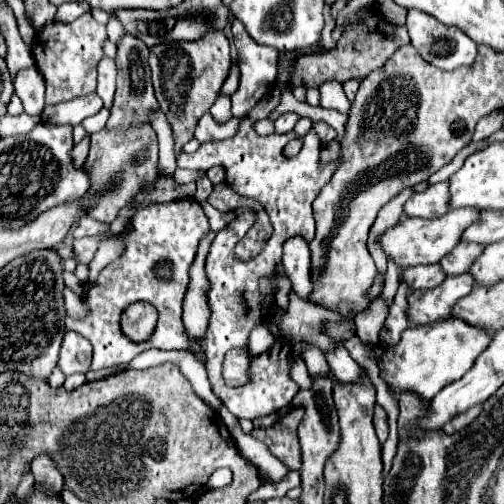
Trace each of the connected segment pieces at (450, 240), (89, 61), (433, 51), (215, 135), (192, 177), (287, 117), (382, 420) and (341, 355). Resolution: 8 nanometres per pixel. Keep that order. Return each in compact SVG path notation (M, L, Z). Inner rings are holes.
M452 209L440 219L420 219L420 217L404 217L398 221L398 225L390 227L382 237L380 245L388 257L396 261L398 267L416 267L416 265L426 265L426 263L438 263L444 255L448 255L458 243L460 243L460 233L472 225L480 217L480 209Z
M84 13L72 23L50 23L36 33L32 55L40 73L46 79L46 105L56 105L96 91L96 65L104 57L102 43L106 27L96 23L90 13Z
M410 9L410 11L408 11L406 27L408 27L408 33L410 33L412 45L414 45L414 47L418 49L418 53L420 53L428 63L432 63L434 67L452 71L452 69L462 67L462 65L472 65L472 61L476 59L478 47L476 47L476 43L474 43L468 35L462 33L462 29L448 27L448 25L436 21L436 19L434 19L432 15L428 15L428 13L420 13L418 9Z
M206 113L204 117L200 117L198 125L196 125L196 139L200 143L208 143L208 141L220 141L220 139L231 138L236 133L236 125L240 125L241 118L232 119L224 125L214 123L212 115Z
M177 168L172 177L174 177L174 181L176 181L178 185L184 185L184 183L190 183L190 181L198 181L202 175L204 175L204 170Z
M284 113L282 117L276 119L276 133L283 134L286 131L292 131L294 129L294 123L298 121L300 117L296 113Z
M380 405L374 407L374 427L376 427L376 435L380 443L384 443L388 437L388 415Z
M338 345L332 355L326 355L332 375L340 381L360 381L360 365L350 357L344 345Z

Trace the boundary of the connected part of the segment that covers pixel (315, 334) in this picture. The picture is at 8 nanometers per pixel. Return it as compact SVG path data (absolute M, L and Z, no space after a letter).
M290 293L290 307L280 319L280 331L296 341L310 341L316 347L322 349L322 353L333 352L335 341L326 333L324 321L332 323L344 323L353 320L355 314L349 317L342 317L329 311L320 305L308 305L294 293Z

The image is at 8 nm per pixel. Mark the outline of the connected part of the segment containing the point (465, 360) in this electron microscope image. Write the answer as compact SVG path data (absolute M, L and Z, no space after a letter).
M448 317L444 321L432 325L420 325L420 329L408 327L402 333L400 343L394 349L386 351L386 359L390 359L396 367L394 375L384 375L386 383L398 393L410 389L418 393L422 399L432 399L448 381L458 381L476 361L476 357L490 345L492 335L484 329L476 329L458 317Z

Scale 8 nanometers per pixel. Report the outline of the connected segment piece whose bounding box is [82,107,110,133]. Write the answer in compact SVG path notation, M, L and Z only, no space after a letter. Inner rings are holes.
M100 109L96 115L90 115L82 121L82 127L88 131L88 133L96 133L96 131L102 131L106 127L106 121L110 117L110 111L108 109Z

